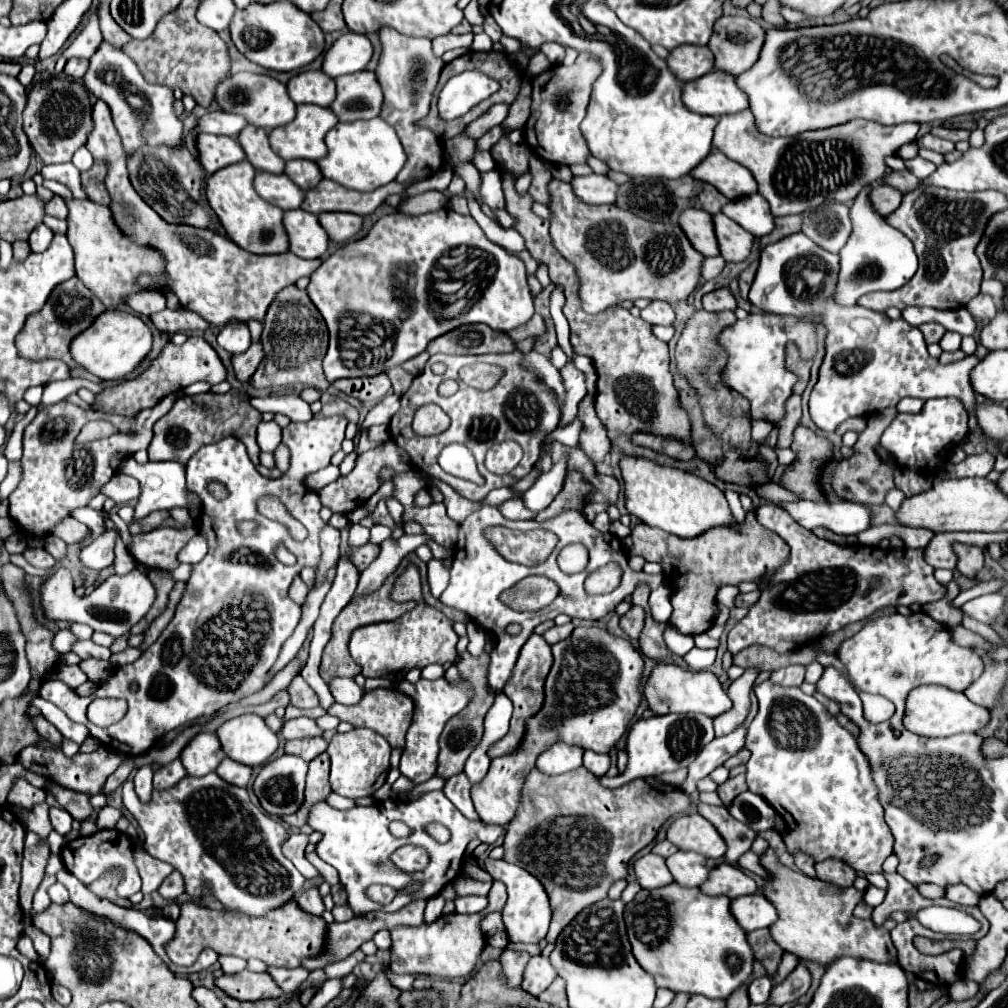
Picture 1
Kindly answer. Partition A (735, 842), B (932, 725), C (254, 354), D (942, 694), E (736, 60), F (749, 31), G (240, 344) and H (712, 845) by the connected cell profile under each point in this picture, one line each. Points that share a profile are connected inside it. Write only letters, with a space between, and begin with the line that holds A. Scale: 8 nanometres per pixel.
A
B D
C
E F
G
H

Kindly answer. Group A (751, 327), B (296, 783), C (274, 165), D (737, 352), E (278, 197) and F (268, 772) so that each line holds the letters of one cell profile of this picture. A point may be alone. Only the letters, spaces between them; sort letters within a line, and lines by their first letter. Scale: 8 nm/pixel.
A D
B F
C
E

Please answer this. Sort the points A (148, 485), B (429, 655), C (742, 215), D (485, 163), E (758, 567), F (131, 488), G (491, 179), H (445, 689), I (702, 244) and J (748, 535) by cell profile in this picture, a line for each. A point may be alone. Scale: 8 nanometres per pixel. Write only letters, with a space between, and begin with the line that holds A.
A
B
C
D
E J
F
G
H
I

